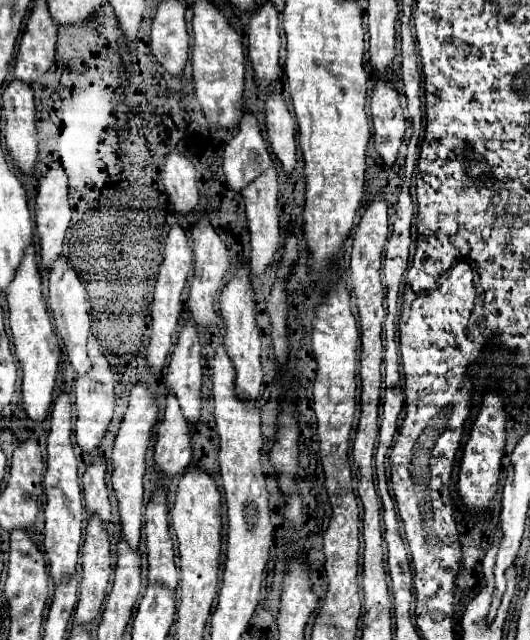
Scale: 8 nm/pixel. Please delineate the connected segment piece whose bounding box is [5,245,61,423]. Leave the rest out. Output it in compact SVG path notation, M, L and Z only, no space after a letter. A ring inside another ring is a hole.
M35 245L27 247L19 269L15 269L15 279L7 287L7 305L9 305L9 325L15 343L15 355L23 369L23 403L31 421L41 423L47 417L47 411L53 403L53 387L57 377L59 363L59 341L49 319L49 311L41 293L41 275L37 263Z

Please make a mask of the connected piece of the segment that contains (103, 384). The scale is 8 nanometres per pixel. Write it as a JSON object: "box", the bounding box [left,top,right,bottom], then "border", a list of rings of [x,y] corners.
{"box":[75,333,113,453],"border":[[[91,333],[89,337],[89,359],[93,363],[91,371],[75,381],[75,405],[77,405],[77,421],[75,421],[75,437],[77,445],[81,447],[83,453],[95,453],[101,445],[101,439],[109,427],[109,421],[113,417],[113,371],[109,367],[107,357],[101,351],[99,339]]]}

